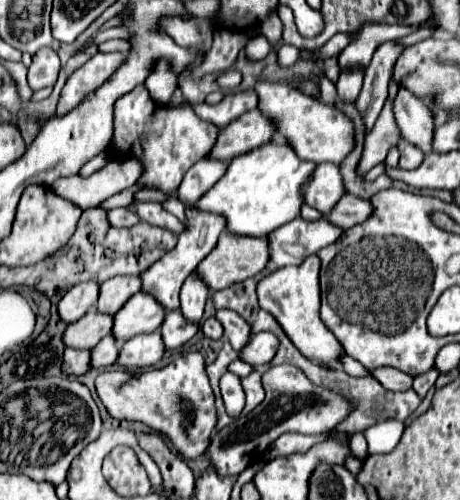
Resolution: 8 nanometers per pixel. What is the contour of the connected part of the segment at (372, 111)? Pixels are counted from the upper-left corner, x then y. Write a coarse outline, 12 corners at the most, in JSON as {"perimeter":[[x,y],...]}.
{"perimeter":[[382,43],[354,101],[370,133],[402,47]]}

